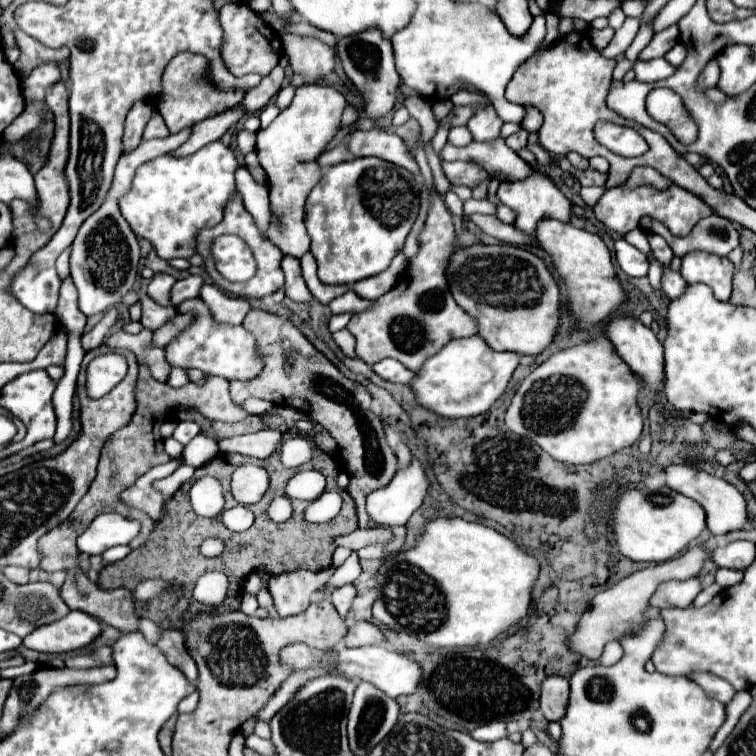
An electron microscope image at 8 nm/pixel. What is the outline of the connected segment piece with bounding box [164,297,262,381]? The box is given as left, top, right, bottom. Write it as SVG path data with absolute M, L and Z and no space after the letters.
M198 297L180 303L178 311L190 313L194 319L192 319L188 329L180 331L180 335L164 347L166 359L170 359L172 365L186 367L186 369L194 367L194 369L204 371L206 375L218 375L218 377L224 377L228 381L232 381L232 379L244 381L244 379L252 379L260 373L262 359L256 355L256 341L252 335L248 335L248 331L242 325L240 327L216 325L212 321L206 305Z

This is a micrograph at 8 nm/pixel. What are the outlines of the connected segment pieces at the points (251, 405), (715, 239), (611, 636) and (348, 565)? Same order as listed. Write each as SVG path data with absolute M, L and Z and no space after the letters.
M246 399L238 407L244 409L244 411L248 411L248 413L252 413L252 415L264 415L264 413L270 413L274 405L268 403L268 401L260 401L260 399Z
M710 215L706 219L700 219L686 237L672 235L668 231L668 227L664 227L660 221L656 221L652 217L642 217L640 229L644 233L652 231L652 233L664 237L676 257L682 257L692 251L706 251L712 255L726 257L732 249L738 247L736 227L732 225L732 221L728 221L720 215Z
M694 545L688 553L684 553L678 559L670 559L658 565L650 565L642 571L636 571L628 577L624 577L622 581L618 581L616 585L612 585L606 591L600 591L594 599L592 599L592 607L580 617L576 631L568 637L568 649L572 653L580 653L588 659L600 659L602 649L608 641L616 641L622 635L636 631L640 627L640 623L644 621L644 611L648 609L648 601L652 597L652 593L656 591L656 587L664 581L684 581L690 577L696 577L698 571L702 569L704 563L704 549L700 545Z
M352 553L352 555L344 561L344 565L338 567L338 569L334 571L334 575L332 575L332 579L326 583L326 587L322 587L322 589L316 591L316 593L318 593L318 595L326 595L326 591L328 591L330 587L342 587L342 585L348 585L348 583L352 583L358 575L360 575L358 555Z

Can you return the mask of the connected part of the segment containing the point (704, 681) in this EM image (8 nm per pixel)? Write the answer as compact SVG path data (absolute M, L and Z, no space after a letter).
M696 671L692 675L688 675L688 679L692 679L696 685L700 685L704 689L704 693L710 697L710 699L716 699L720 703L728 703L734 695L732 691L732 685L726 683L724 679L712 675L712 673L706 673L706 671Z

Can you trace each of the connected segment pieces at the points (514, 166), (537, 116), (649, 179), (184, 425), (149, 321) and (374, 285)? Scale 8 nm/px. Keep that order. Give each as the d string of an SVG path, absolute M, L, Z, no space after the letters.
M496 139L490 143L472 141L466 147L454 147L446 143L442 149L442 159L480 163L480 167L484 167L488 175L498 181L520 181L534 173L534 169L524 159L520 159L512 149L506 147L504 139Z
M526 107L526 117L524 117L522 127L528 133L536 133L542 127L542 113L536 107Z
M634 167L630 177L622 183L622 187L638 187L638 185L652 185L656 189L668 189L672 185L670 179L660 175L652 167Z
M178 421L178 427L174 429L174 439L180 441L182 445L186 445L192 437L196 437L200 433L200 427L194 421Z
M142 295L138 303L142 305L142 319L140 319L140 323L142 323L144 327L148 327L150 331L158 329L162 323L166 323L170 317L176 315L176 309L160 307L160 305L154 303L148 295Z
M400 253L400 255L394 257L394 261L390 263L390 267L388 267L386 271L354 283L352 289L354 289L358 295L362 295L364 299L378 299L380 295L388 293L388 291L398 283L402 271L404 271L404 255Z

